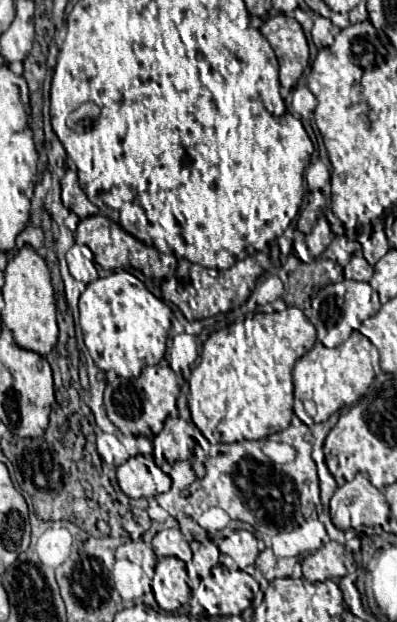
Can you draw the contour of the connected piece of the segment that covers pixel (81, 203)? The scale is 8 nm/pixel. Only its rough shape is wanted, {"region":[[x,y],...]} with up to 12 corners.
{"region":[[67,169],[63,205],[79,219],[99,213],[81,189],[75,171]]}

